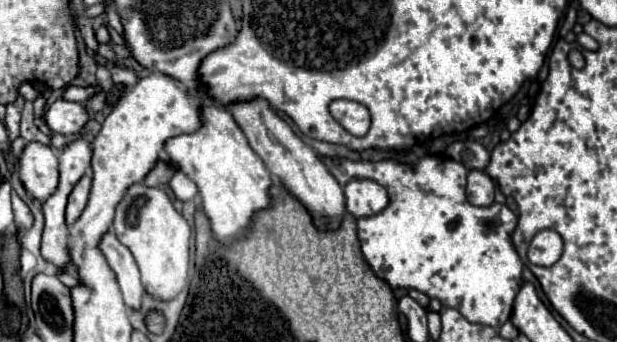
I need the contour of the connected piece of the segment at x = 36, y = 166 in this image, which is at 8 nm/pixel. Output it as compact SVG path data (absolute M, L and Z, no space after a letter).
M29 142L19 158L19 178L35 200L45 202L59 184L55 152L39 142Z

